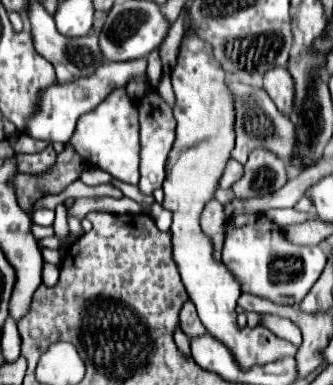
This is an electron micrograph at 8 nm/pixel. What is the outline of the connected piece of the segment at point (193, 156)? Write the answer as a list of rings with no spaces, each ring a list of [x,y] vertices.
[[[187,32],[181,42],[177,66],[171,74],[175,90],[173,114],[177,120],[177,138],[167,160],[167,178],[163,182],[163,206],[173,212],[170,228],[173,258],[179,266],[189,298],[197,306],[201,322],[205,324],[209,334],[213,334],[233,352],[233,358],[241,364],[241,368],[253,368],[253,364],[269,364],[283,356],[295,356],[299,346],[293,346],[287,340],[277,338],[271,330],[261,325],[254,328],[248,325],[243,328],[237,326],[235,306],[237,298],[241,296],[239,282],[225,268],[225,264],[215,262],[213,244],[200,225],[203,206],[209,198],[213,198],[217,182],[235,144],[233,96],[225,84],[225,78],[227,74],[215,60],[211,46],[199,40],[195,32]]]

